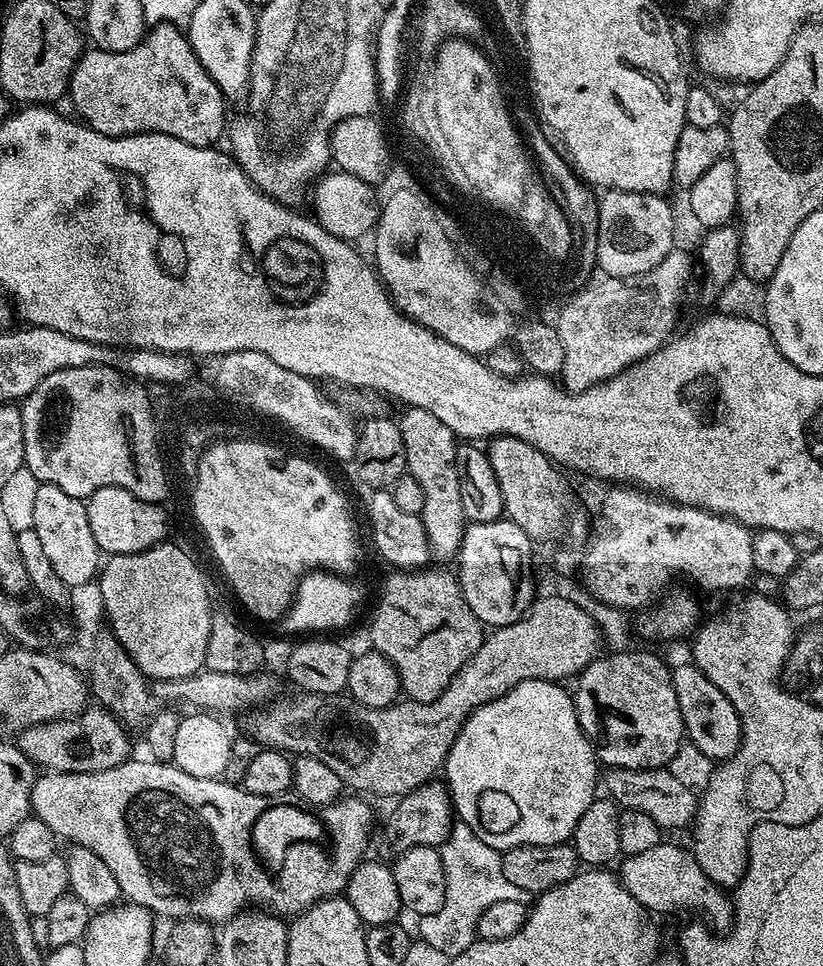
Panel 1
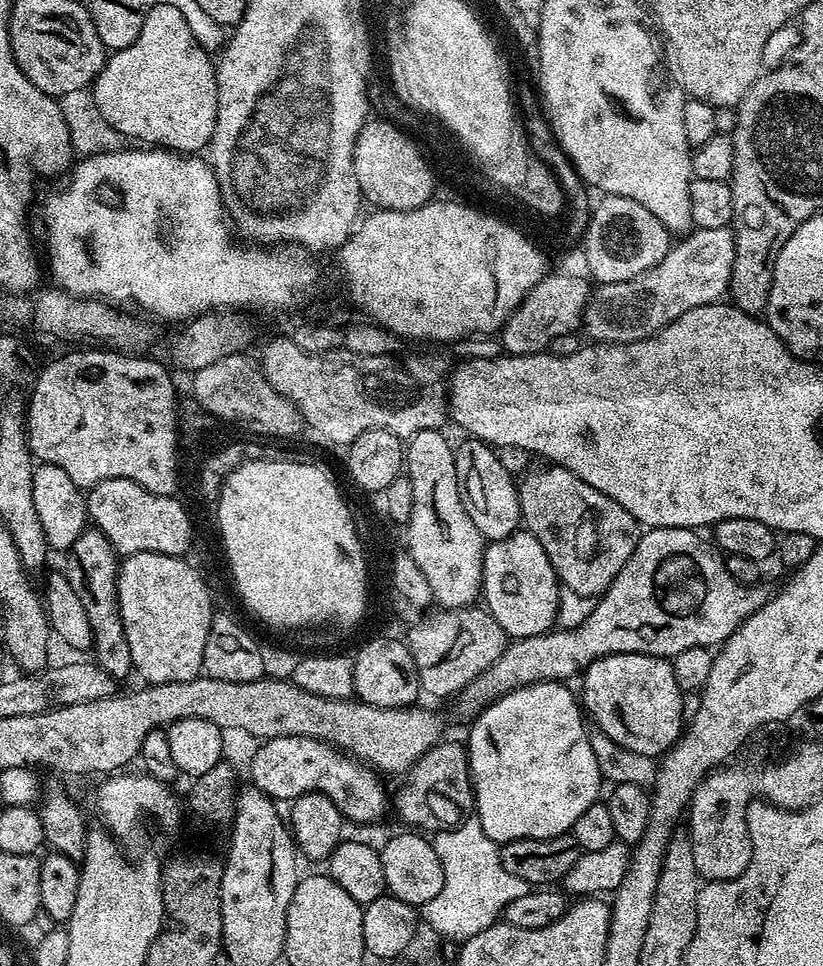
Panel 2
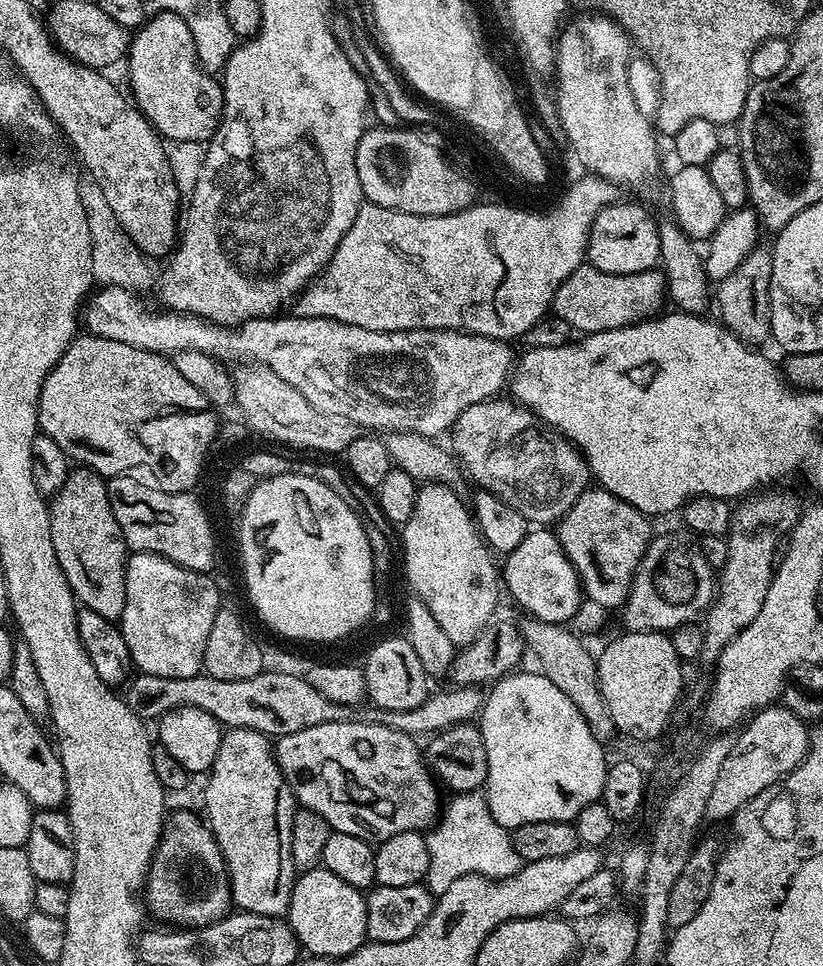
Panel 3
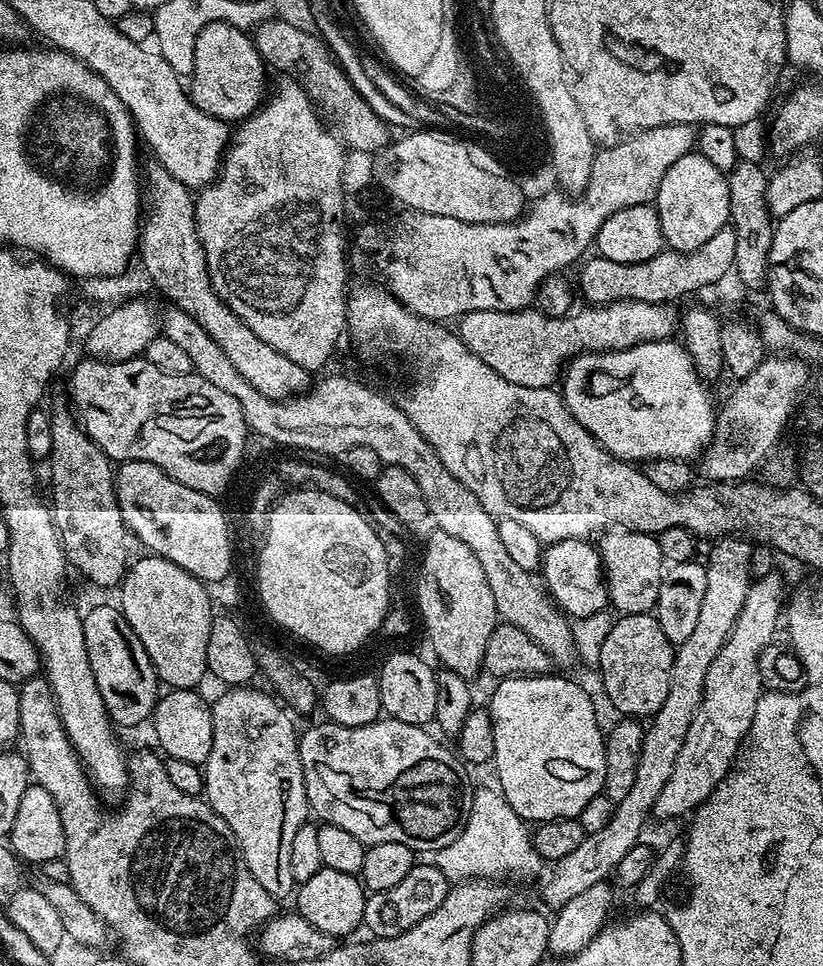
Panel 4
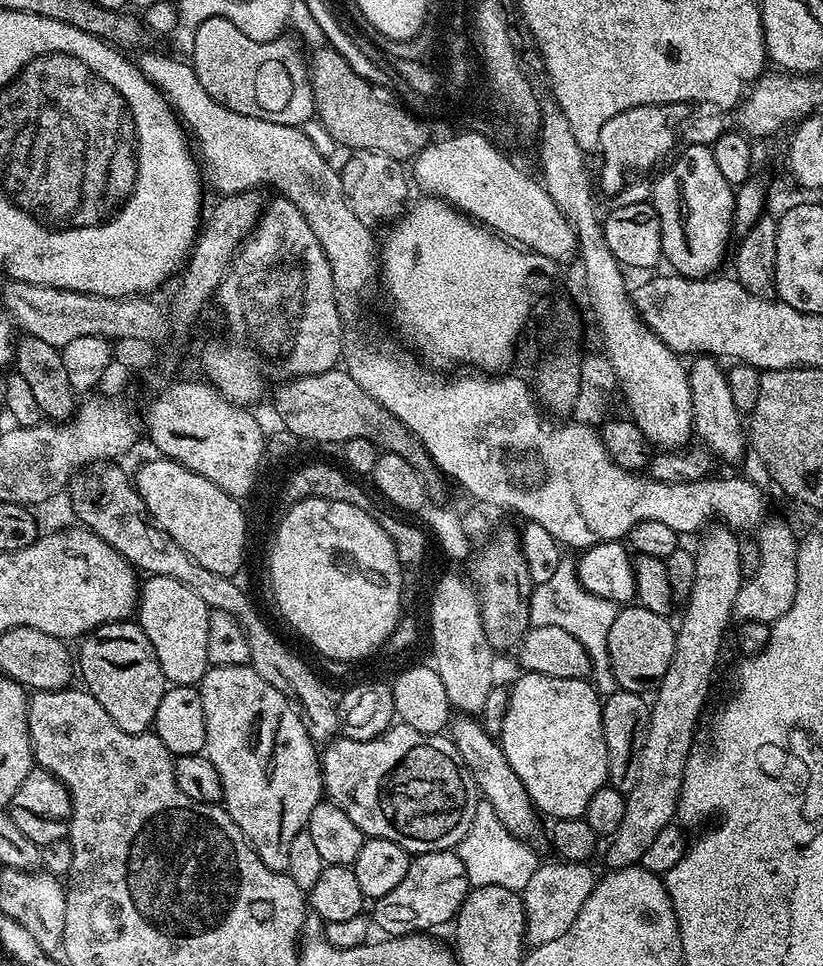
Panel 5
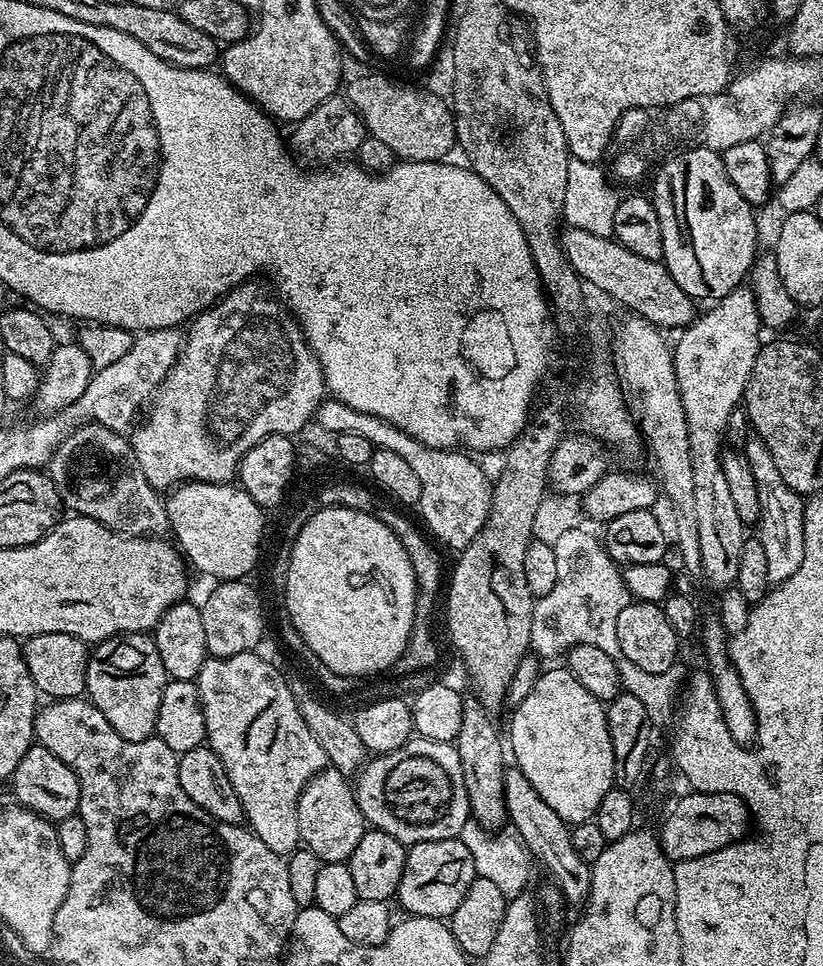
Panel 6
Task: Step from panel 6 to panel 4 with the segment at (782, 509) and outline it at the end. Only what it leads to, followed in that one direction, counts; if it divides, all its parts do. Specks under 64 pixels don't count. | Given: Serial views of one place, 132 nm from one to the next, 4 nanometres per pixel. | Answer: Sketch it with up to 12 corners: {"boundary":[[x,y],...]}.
{"boundary":[[753,579],[652,816],[700,807],[729,775],[786,608]]}

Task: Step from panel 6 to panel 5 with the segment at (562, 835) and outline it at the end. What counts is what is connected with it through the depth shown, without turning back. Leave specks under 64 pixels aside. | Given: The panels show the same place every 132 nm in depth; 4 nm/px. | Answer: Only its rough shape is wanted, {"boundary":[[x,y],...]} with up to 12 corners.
{"boundary":[[470,714],[450,739],[510,834],[534,835],[538,809],[499,739]]}

